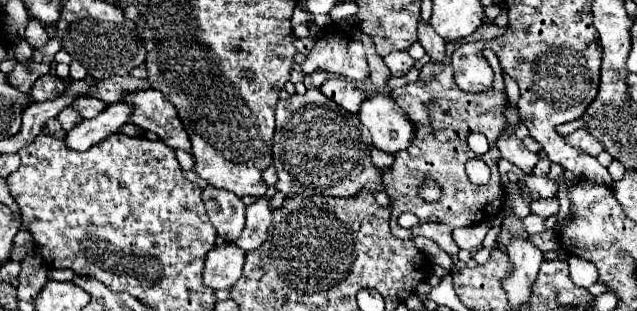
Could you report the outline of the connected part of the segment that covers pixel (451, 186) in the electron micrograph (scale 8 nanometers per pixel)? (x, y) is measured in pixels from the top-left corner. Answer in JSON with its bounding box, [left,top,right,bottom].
[381,42,505,254]

